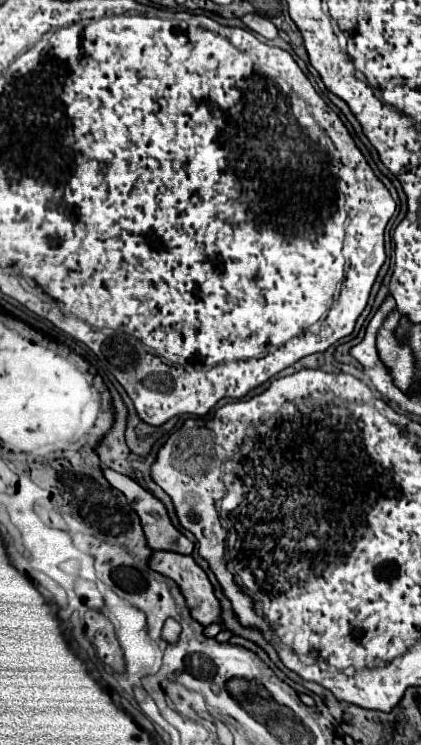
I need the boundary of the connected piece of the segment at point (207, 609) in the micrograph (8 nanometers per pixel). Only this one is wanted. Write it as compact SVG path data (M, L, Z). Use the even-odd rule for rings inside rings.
M155 551L151 569L165 577L171 577L183 591L191 615L205 627L217 623L223 627L221 603L215 597L215 589L205 571L193 561L191 555L179 555L175 551Z

